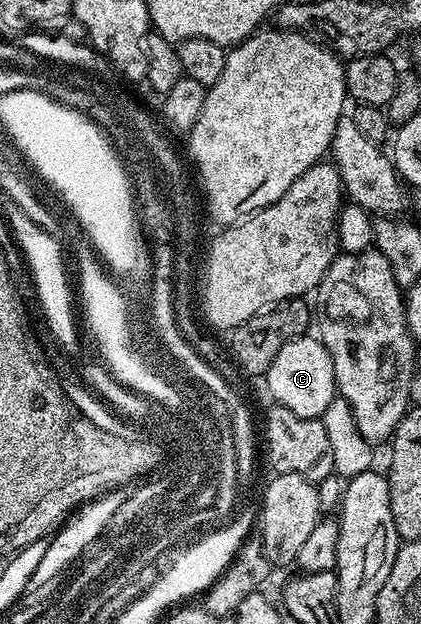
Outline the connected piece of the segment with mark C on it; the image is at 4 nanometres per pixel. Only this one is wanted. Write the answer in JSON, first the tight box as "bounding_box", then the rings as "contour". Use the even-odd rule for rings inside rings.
{"bounding_box":[267,334,337,420],"contour":[[[304,334],[285,342],[277,358],[273,358],[273,366],[269,366],[267,380],[272,401],[285,406],[285,410],[293,410],[297,418],[318,420],[325,414],[329,402],[337,399],[333,358],[329,358],[329,350],[325,350],[315,334]]]}

